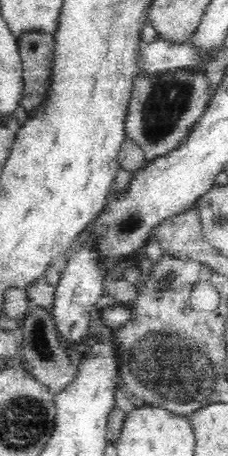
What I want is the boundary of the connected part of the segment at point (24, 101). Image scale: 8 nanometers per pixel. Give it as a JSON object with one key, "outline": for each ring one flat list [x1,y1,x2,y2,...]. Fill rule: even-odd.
{"outline":[[23,31,16,36,22,68,22,84,18,104,25,110,38,105,49,86,53,35,43,31]]}

